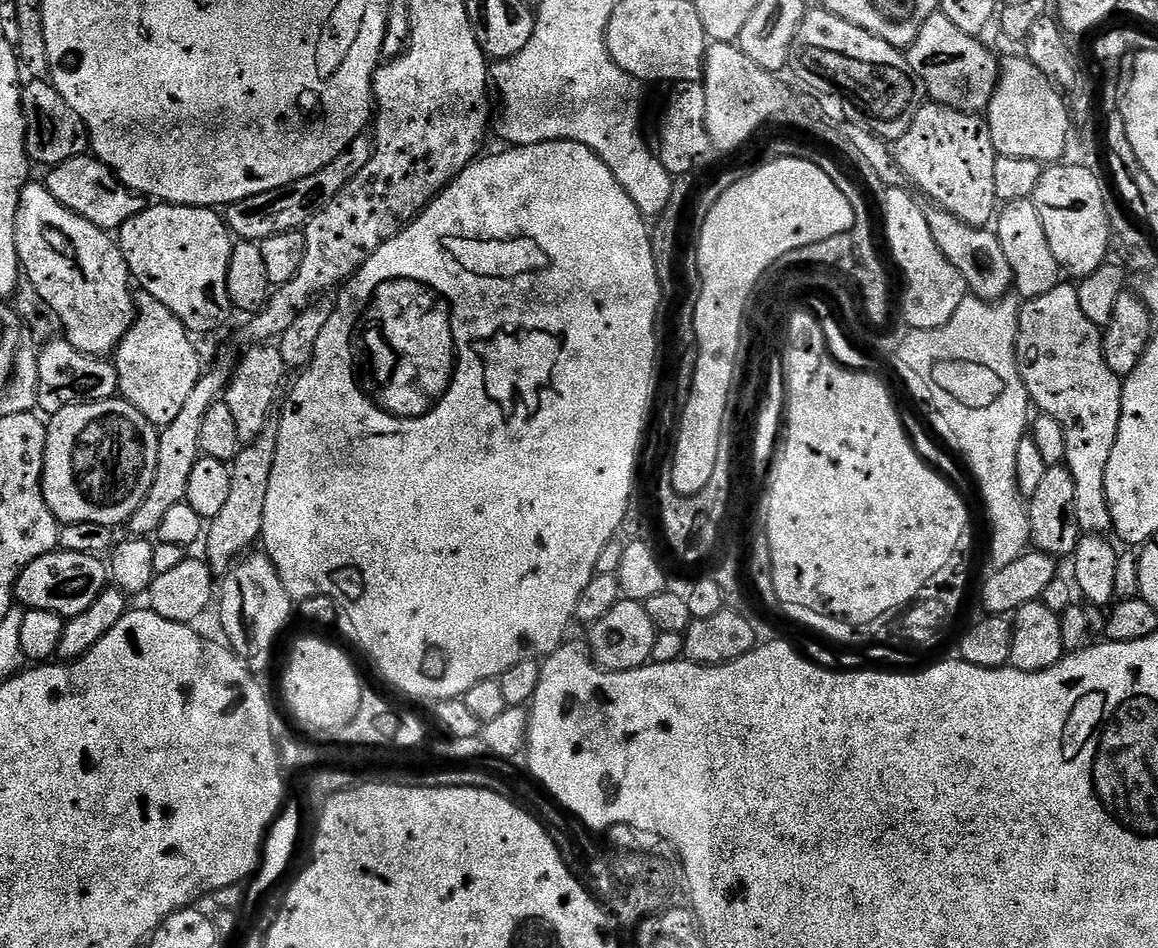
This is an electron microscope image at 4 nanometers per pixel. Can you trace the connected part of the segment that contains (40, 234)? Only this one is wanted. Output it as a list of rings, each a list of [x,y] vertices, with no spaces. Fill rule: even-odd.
[[[25,183],[21,188],[16,207],[14,235],[23,275],[36,287],[38,294],[50,302],[54,314],[60,319],[63,335],[73,346],[88,356],[107,357],[115,353],[138,315],[134,296],[132,300],[134,281],[128,271],[126,258],[119,243],[113,237],[111,240],[108,237],[111,235],[105,229],[94,226],[94,222],[86,222],[86,218],[62,206],[62,202],[58,202],[58,198],[54,198],[43,183],[32,183]]]

